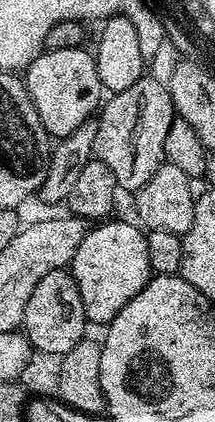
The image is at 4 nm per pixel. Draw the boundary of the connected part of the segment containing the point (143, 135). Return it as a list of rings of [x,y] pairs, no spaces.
[[[144,76],[141,80],[137,80],[137,84],[125,88],[125,92],[111,94],[102,103],[97,114],[97,136],[95,137],[93,154],[98,162],[105,164],[105,168],[109,168],[109,172],[113,172],[116,187],[120,191],[138,192],[147,183],[149,176],[153,176],[153,172],[157,172],[157,168],[163,165],[165,161],[163,157],[165,135],[169,132],[169,128],[175,122],[176,117],[175,105],[166,85],[159,83],[152,76]]]

